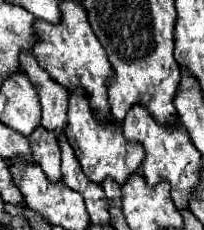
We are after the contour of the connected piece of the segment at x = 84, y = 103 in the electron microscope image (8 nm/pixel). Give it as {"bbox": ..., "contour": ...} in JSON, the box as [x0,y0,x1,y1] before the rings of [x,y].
{"bbox":[65,88,143,184],"contour":[[[77,88],[77,92],[69,92],[69,126],[65,126],[65,136],[75,150],[75,156],[83,168],[83,172],[93,180],[93,182],[103,182],[105,178],[113,178],[115,182],[123,184],[133,172],[137,172],[139,164],[143,162],[143,148],[139,144],[133,144],[125,140],[121,122],[109,120],[101,122],[97,120],[95,112],[91,110],[89,96]]]}

